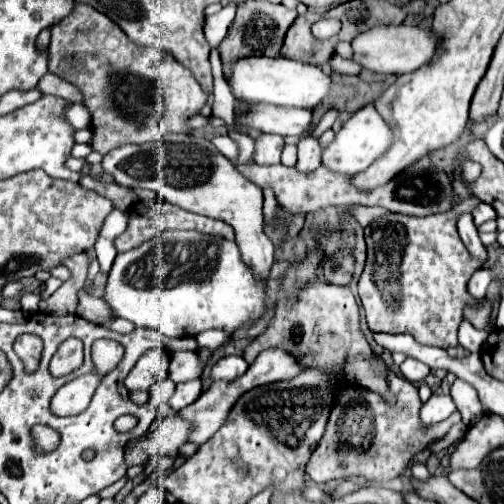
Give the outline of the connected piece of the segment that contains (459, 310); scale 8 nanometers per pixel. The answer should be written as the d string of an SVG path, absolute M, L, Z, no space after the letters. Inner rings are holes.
M470 194L443 214L415 218L389 212L371 220L365 228L367 264L359 278L359 298L371 332L411 334L421 344L445 350L457 346L463 310L467 306L481 308L483 304L467 288L469 278L481 270L483 262L469 254L457 234L455 220L463 213L471 213L480 203Z

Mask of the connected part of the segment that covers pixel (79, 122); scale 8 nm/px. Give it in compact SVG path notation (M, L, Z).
M71 104L69 112L65 112L65 118L69 120L69 124L73 124L75 128L89 128L91 126L91 116L89 110L83 104Z

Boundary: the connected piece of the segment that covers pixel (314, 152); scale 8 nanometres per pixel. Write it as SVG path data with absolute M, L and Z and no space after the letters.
M311 134L303 136L297 144L299 148L299 162L297 162L297 170L299 172L313 172L317 166L321 166L321 146L319 140L315 140Z

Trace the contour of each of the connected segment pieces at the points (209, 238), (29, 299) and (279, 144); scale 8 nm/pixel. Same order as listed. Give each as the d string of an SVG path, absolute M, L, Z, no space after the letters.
M167 230L119 254L109 272L103 298L109 302L115 316L133 322L137 328L153 328L169 338L195 336L205 330L223 330L233 336L253 326L267 312L267 284L263 284L259 276L253 276L251 268L241 260L237 242L195 230Z
M25 292L25 294L21 296L21 306L23 306L23 310L25 310L27 314L35 314L35 312L39 310L37 304L39 304L39 296L37 296L37 294Z
M261 134L255 138L255 162L259 166L277 164L283 150L283 138L273 134Z

